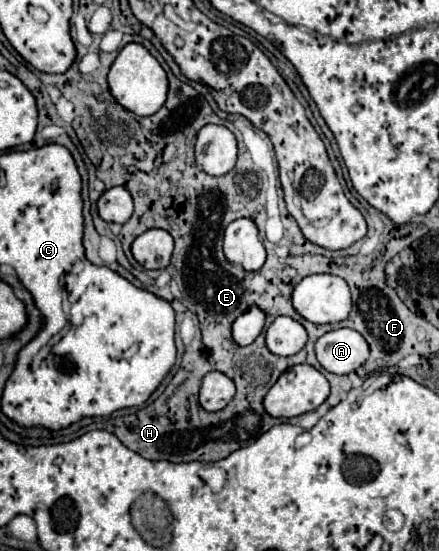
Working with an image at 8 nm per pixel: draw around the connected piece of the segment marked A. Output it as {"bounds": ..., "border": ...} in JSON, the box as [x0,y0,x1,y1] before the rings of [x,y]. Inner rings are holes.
{"bounds":[316,328,370,374],"border":[[[338,328],[322,334],[316,342],[318,362],[332,374],[350,374],[360,368],[370,354],[364,336],[352,328]]]}

